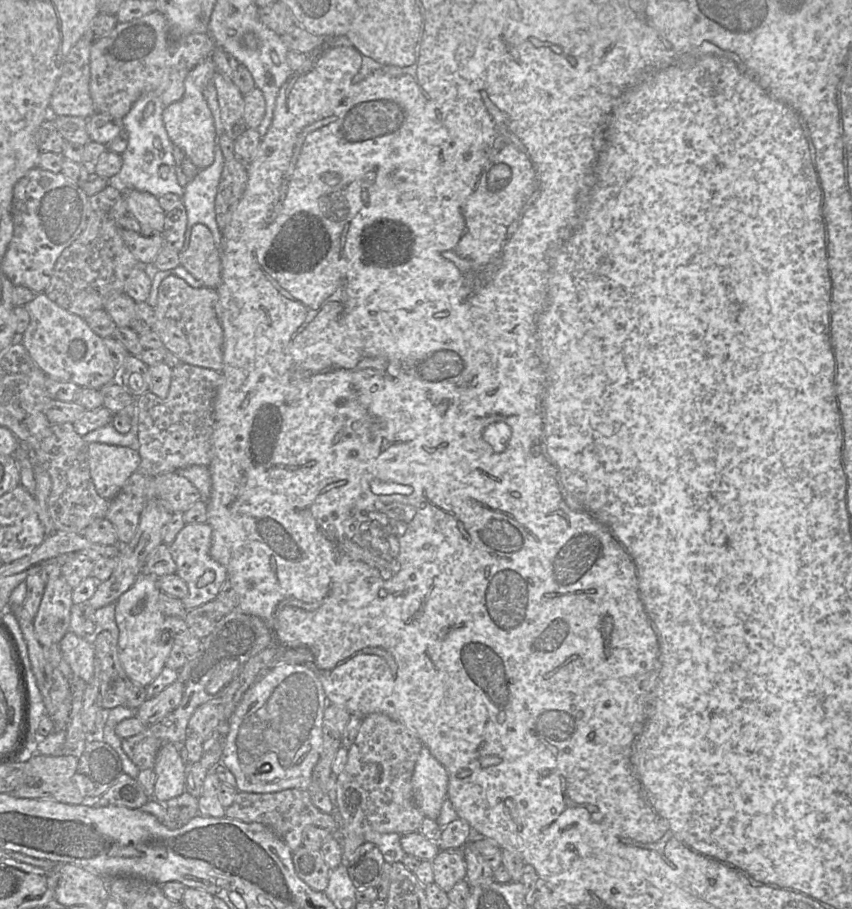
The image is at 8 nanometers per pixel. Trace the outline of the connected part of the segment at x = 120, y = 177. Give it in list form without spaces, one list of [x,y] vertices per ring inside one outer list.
[[[147,91],[133,103],[129,112],[122,118],[123,128],[129,135],[128,144],[121,153],[122,167],[113,179],[108,179],[110,183],[116,183],[122,190],[136,189],[157,198],[166,193],[182,197],[185,189],[177,180],[173,154],[175,146],[164,127],[162,118],[164,108],[157,98],[157,93]]]

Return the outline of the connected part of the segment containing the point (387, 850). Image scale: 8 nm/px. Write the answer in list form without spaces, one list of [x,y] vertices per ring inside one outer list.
[[[368,832],[365,834],[365,840],[377,846],[388,864],[403,863],[411,872],[416,871],[421,861],[416,857],[407,856],[400,845],[400,834],[397,833],[379,833]]]

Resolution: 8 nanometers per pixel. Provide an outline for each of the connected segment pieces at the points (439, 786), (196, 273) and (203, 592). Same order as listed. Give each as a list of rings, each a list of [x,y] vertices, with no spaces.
[[[423,746],[417,758],[412,775],[412,798],[415,806],[426,818],[436,820],[441,806],[448,798],[448,774],[443,765]]]
[[[203,224],[191,228],[190,240],[179,252],[180,264],[203,286],[217,289],[222,280],[222,265],[219,247],[212,232]]]
[[[185,524],[169,545],[170,553],[177,566],[175,573],[188,586],[187,595],[181,599],[187,611],[214,600],[228,578],[226,569],[211,557],[211,538],[212,529],[209,524]]]

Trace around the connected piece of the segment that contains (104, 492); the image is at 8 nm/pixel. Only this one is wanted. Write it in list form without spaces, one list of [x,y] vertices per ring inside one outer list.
[[[97,442],[87,444],[87,459],[95,489],[100,497],[108,501],[137,472],[141,461],[136,450]]]

